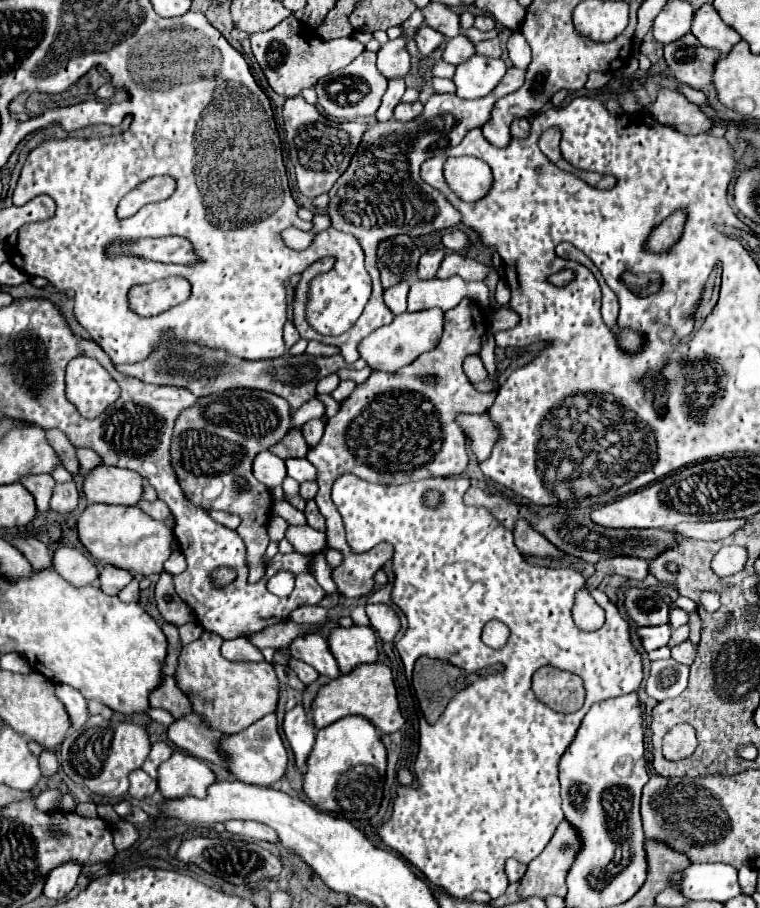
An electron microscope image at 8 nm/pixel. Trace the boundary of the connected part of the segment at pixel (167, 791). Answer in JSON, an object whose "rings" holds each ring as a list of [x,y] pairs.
{"rings":[[[175,750],[173,756],[159,766],[159,792],[165,798],[179,798],[179,796],[205,796],[207,786],[215,782],[215,774],[211,768],[181,750]]]}

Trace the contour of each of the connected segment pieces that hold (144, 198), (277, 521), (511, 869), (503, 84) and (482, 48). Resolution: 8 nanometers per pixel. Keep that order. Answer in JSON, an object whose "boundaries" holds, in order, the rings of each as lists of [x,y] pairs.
{"boundaries":[[[[157,176],[141,184],[141,188],[129,192],[117,207],[117,216],[119,219],[125,219],[133,216],[141,206],[149,202],[159,202],[167,200],[175,192],[177,182],[171,176]]],[[[273,516],[271,518],[271,522],[269,522],[269,538],[273,540],[273,542],[279,542],[279,540],[283,540],[283,534],[285,534],[285,528],[287,528],[289,524],[283,520],[283,518],[279,518],[279,516]]],[[[507,860],[505,862],[505,872],[507,872],[509,882],[517,882],[525,874],[525,870],[527,870],[527,866],[517,862],[517,860]]],[[[509,68],[509,70],[507,70],[507,74],[503,76],[503,80],[495,86],[493,96],[495,96],[495,98],[503,98],[503,96],[507,96],[507,94],[515,92],[517,88],[521,88],[523,80],[525,80],[525,70]]],[[[499,38],[479,42],[479,44],[475,44],[475,50],[477,50],[477,54],[489,56],[489,58],[499,58],[499,56],[501,56],[501,44],[499,44]]]]}

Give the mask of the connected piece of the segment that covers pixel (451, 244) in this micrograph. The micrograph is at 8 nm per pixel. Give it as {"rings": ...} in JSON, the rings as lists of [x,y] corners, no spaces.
{"rings":[[[453,230],[453,232],[443,234],[441,242],[443,242],[443,246],[449,248],[449,250],[461,250],[461,248],[467,244],[467,238],[465,238],[465,234],[463,234],[461,230]]]}

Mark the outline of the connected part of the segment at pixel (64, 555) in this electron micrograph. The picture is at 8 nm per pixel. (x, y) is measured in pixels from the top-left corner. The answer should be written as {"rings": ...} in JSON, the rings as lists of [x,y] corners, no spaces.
{"rings":[[[61,546],[53,552],[53,566],[51,566],[61,578],[75,586],[93,584],[99,576],[97,566],[77,548]]]}

